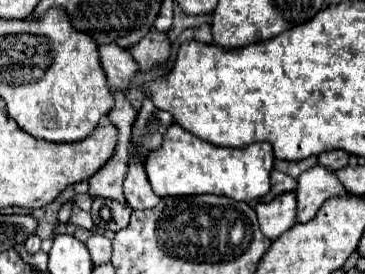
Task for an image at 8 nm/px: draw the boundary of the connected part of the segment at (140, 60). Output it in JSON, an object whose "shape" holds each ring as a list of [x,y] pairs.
{"shape":[[[149,29],[149,33],[135,45],[127,49],[141,69],[151,69],[157,63],[163,63],[169,57],[169,37],[157,29]]]}

